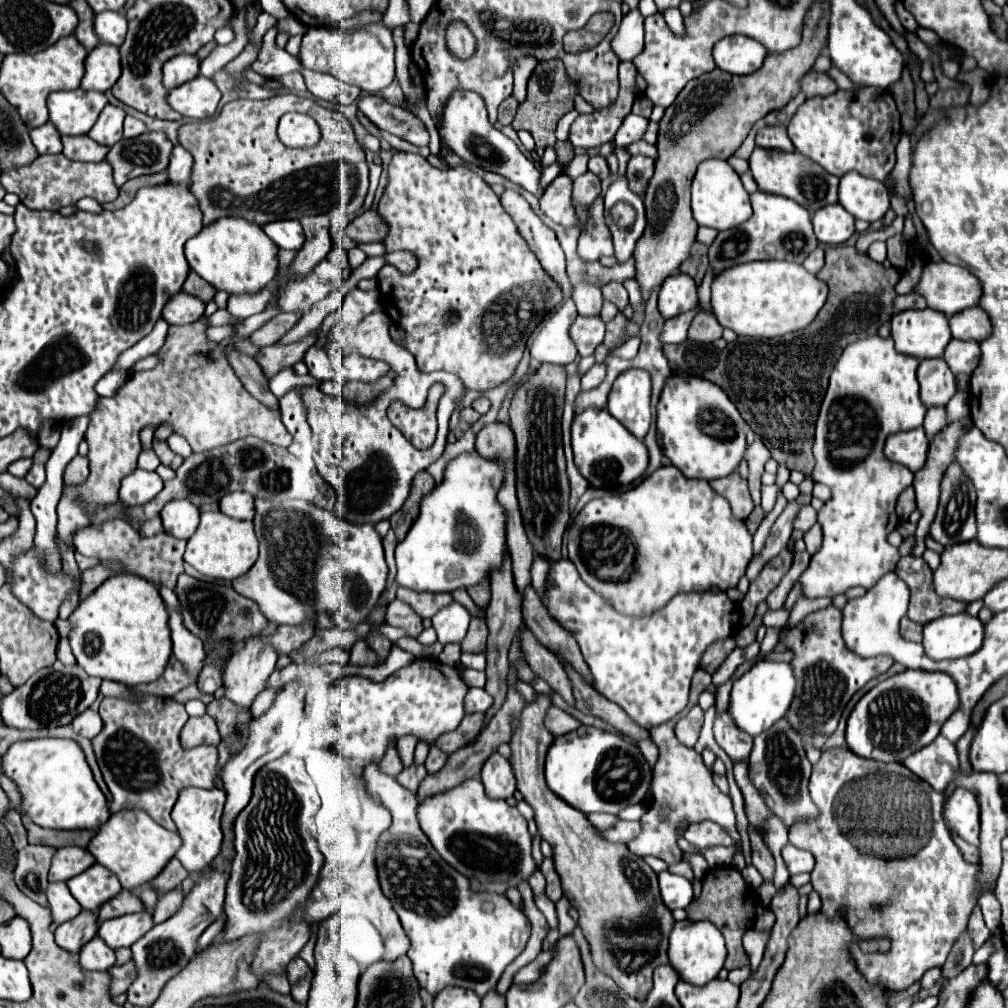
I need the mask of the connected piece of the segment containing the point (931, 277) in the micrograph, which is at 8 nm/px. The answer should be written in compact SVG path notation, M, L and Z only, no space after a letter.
M928 261L916 291L926 297L930 309L952 317L958 311L978 305L982 285L980 279L972 277L972 273L960 265L950 265L946 261Z

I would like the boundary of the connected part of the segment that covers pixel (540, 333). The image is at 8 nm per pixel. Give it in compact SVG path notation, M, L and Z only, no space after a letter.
M566 299L562 305L550 311L530 339L532 357L542 363L572 363L578 353L568 337L568 325L576 319L576 315L578 313L572 299Z

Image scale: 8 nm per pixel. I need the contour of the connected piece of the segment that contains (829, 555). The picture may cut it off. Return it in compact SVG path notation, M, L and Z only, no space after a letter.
M876 335L866 337L864 341L856 341L856 345L848 345L830 375L828 391L824 395L820 417L816 421L816 467L812 471L812 479L826 483L832 489L832 499L826 501L824 507L818 511L818 523L822 525L824 535L822 549L812 555L808 569L798 577L804 597L836 597L856 585L870 589L880 577L884 577L884 573L896 569L896 561L900 559L900 555L898 549L886 541L886 537L898 525L894 505L898 495L912 485L914 473L906 471L904 465L886 459L884 441L888 435L916 429L924 421L928 409L918 395L916 367L916 357L898 353L890 337L882 339L880 335Z

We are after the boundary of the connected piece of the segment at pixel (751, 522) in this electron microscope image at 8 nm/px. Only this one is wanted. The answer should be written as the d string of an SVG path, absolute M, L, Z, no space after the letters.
M756 507L756 509L750 513L750 517L744 521L744 523L746 523L746 529L754 535L754 533L756 533L756 529L758 529L758 525L762 523L762 519L764 519L762 507Z

